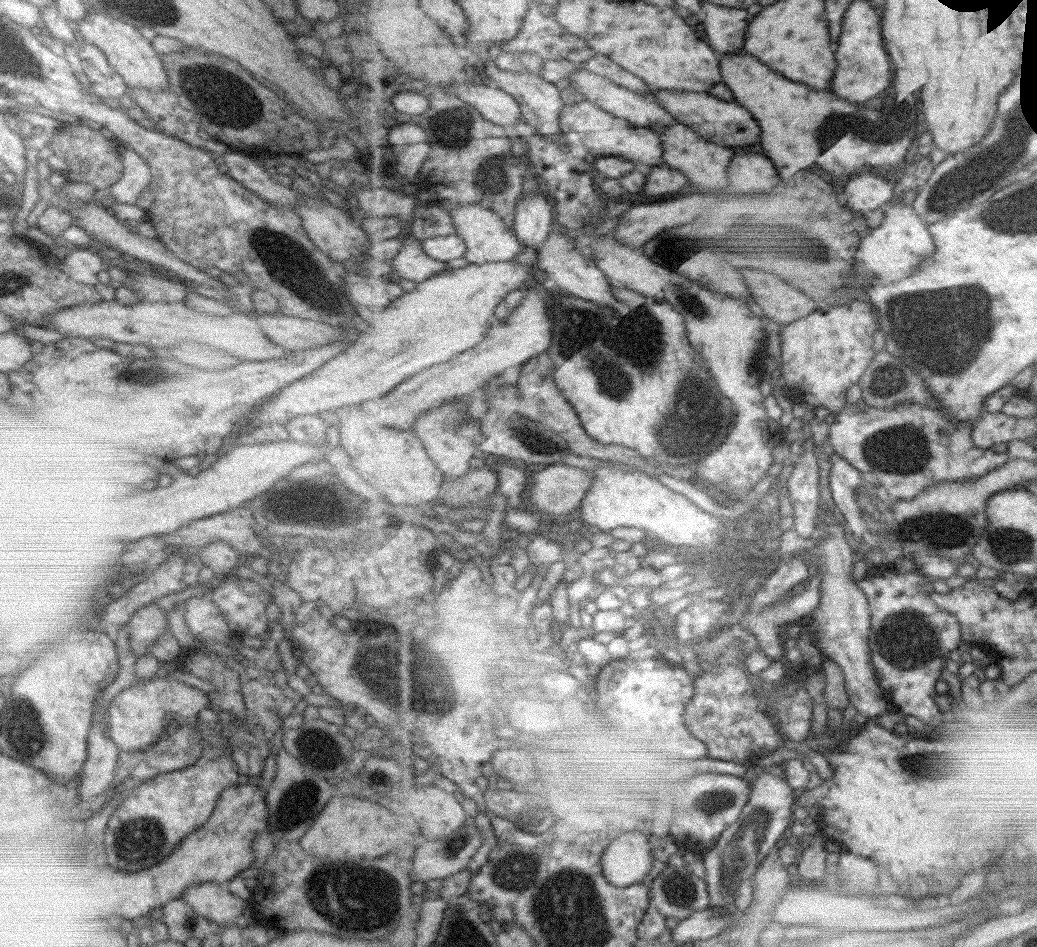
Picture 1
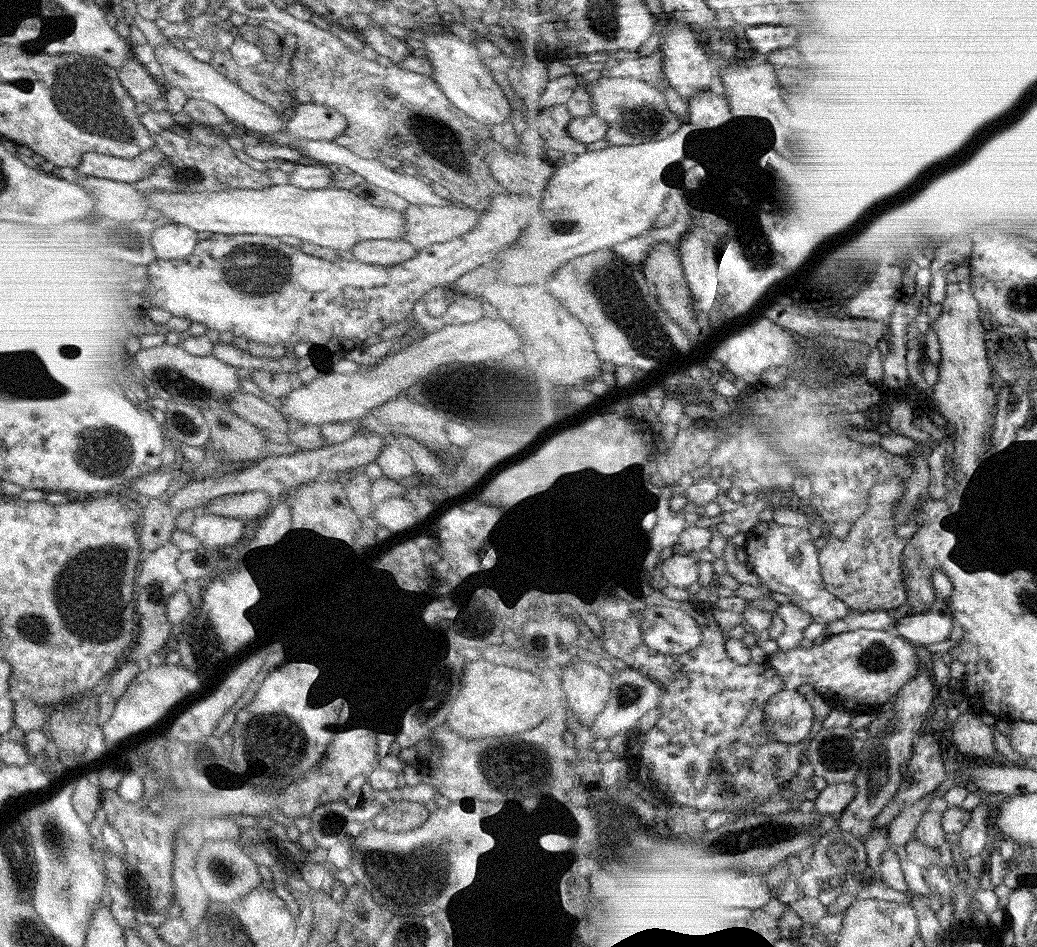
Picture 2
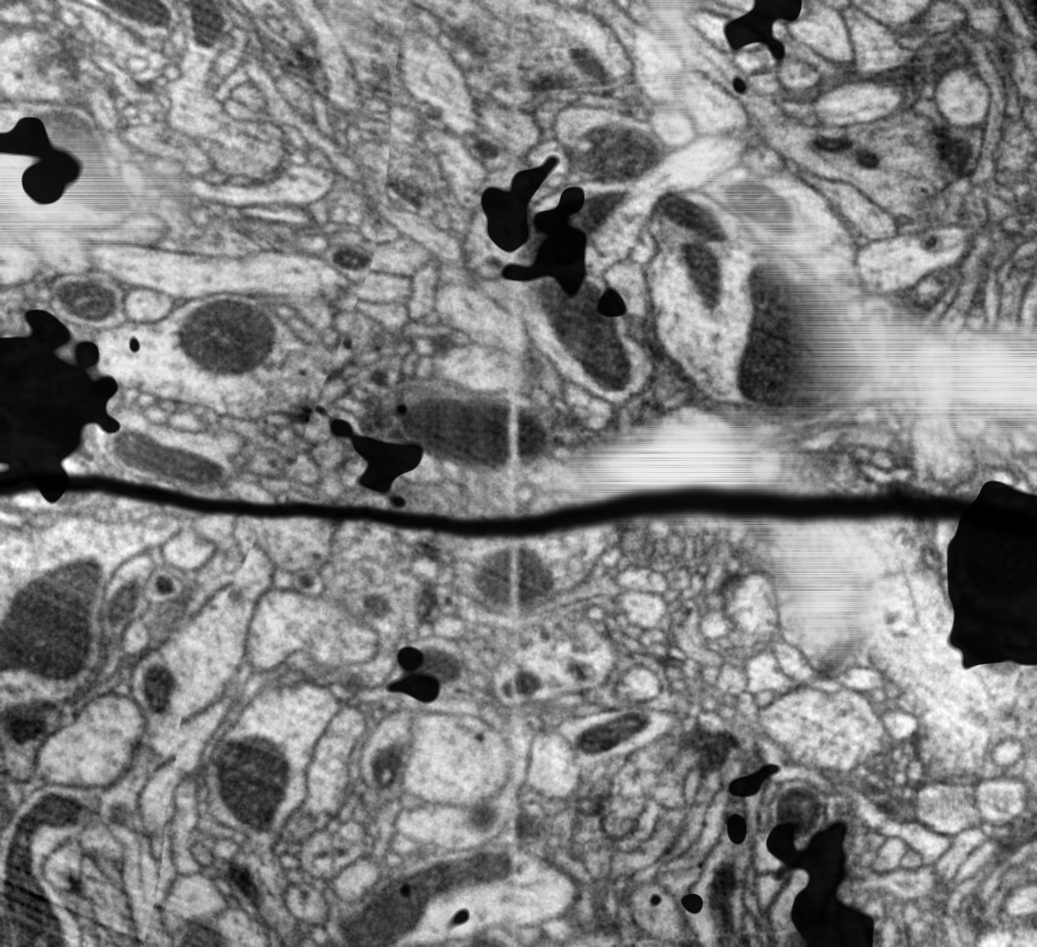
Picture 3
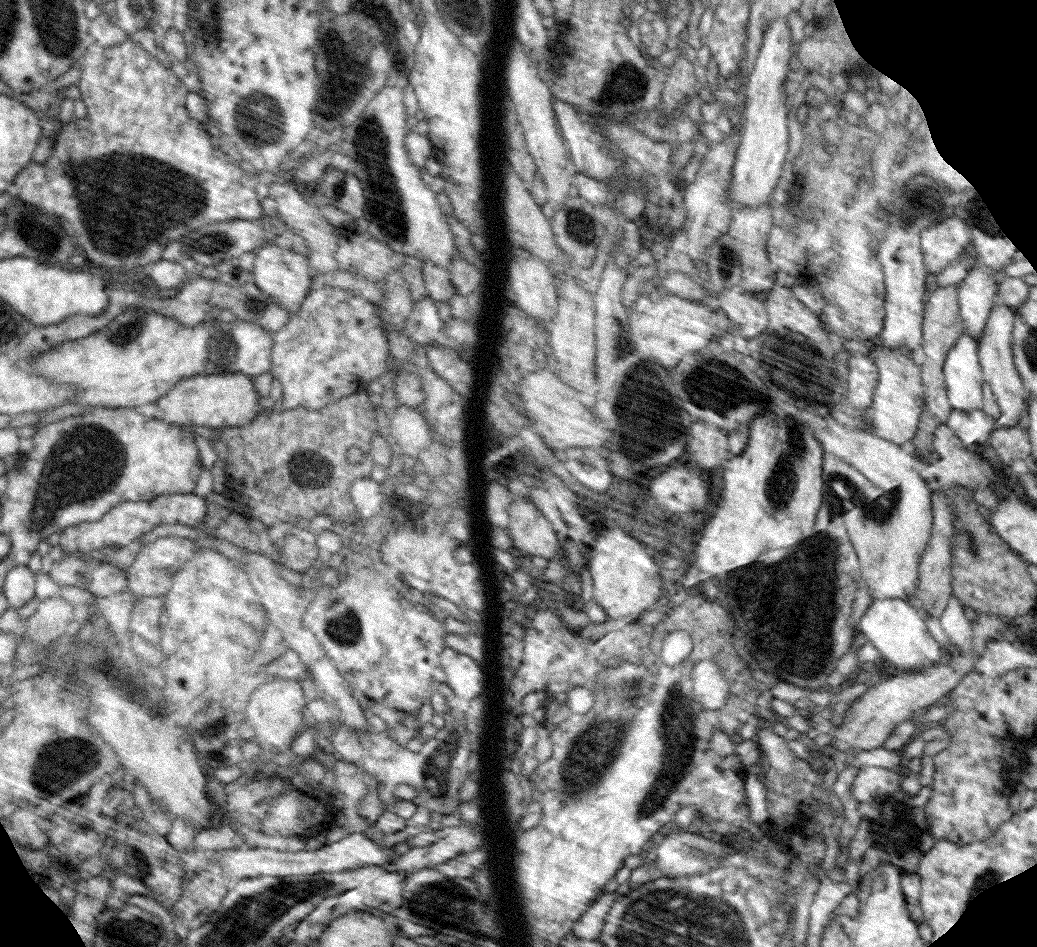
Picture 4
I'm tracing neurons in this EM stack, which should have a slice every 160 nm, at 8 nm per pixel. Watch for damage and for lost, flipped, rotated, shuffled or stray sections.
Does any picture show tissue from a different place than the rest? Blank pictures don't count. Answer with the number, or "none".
none

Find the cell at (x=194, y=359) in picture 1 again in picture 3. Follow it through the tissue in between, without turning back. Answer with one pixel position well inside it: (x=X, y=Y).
(x=373, y=288)

